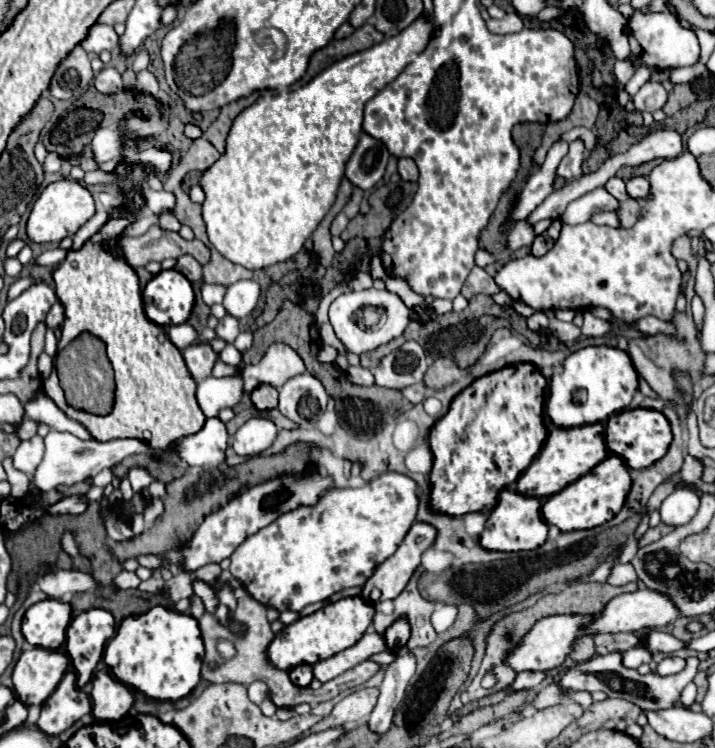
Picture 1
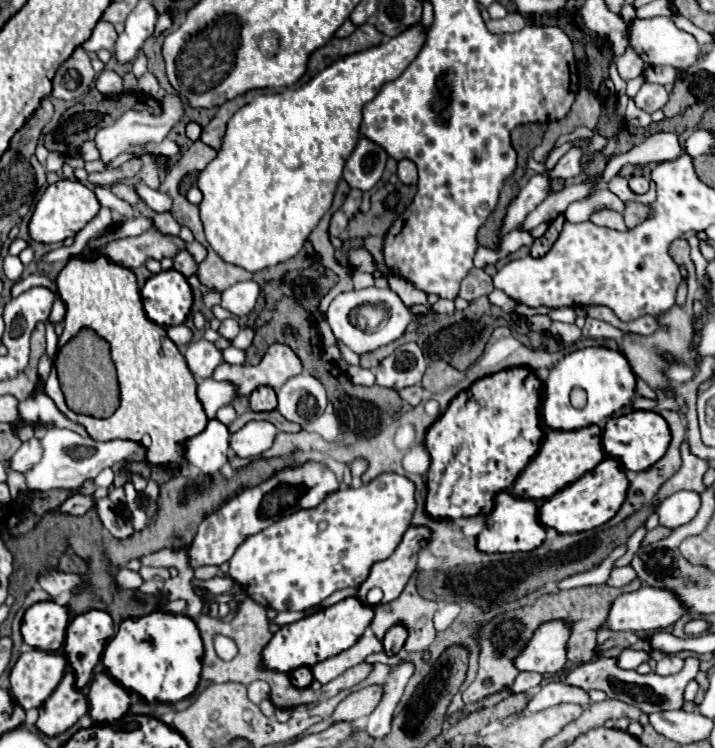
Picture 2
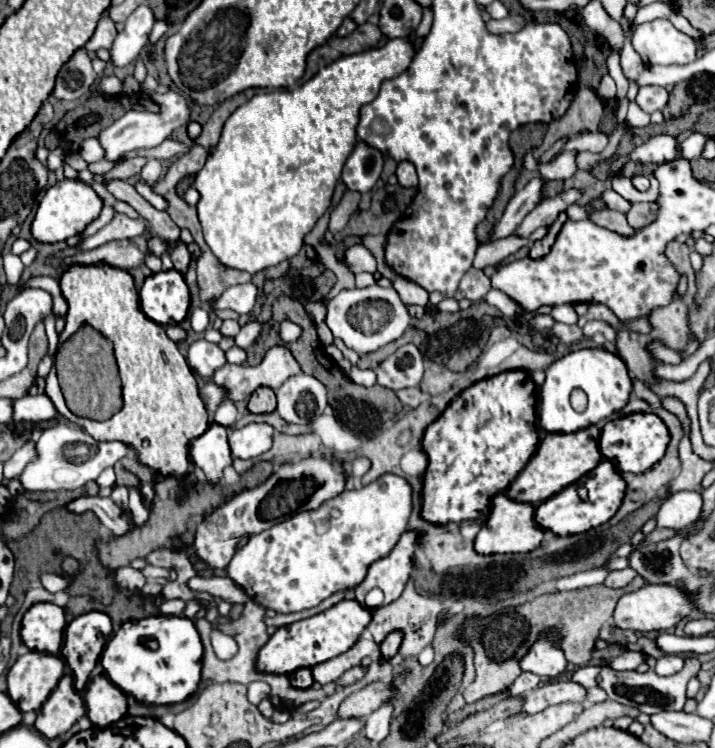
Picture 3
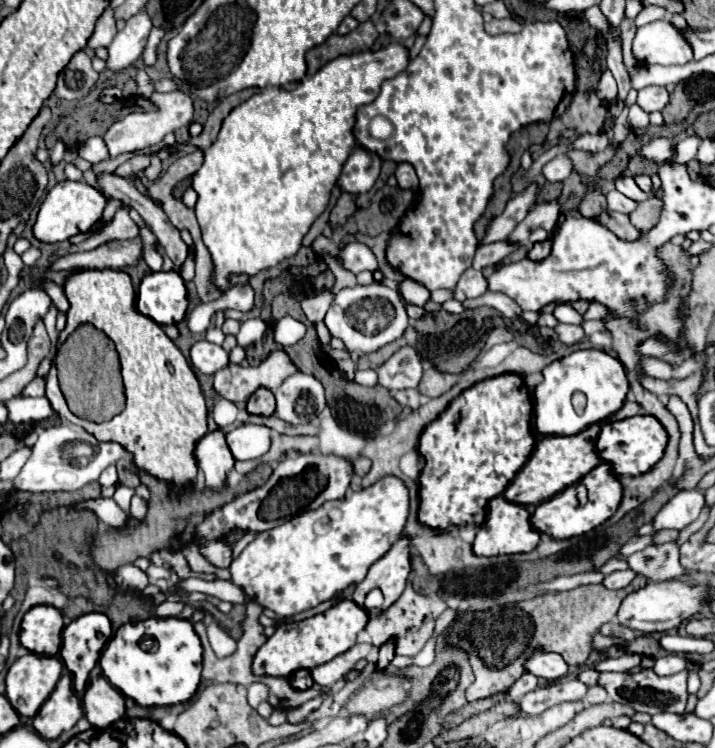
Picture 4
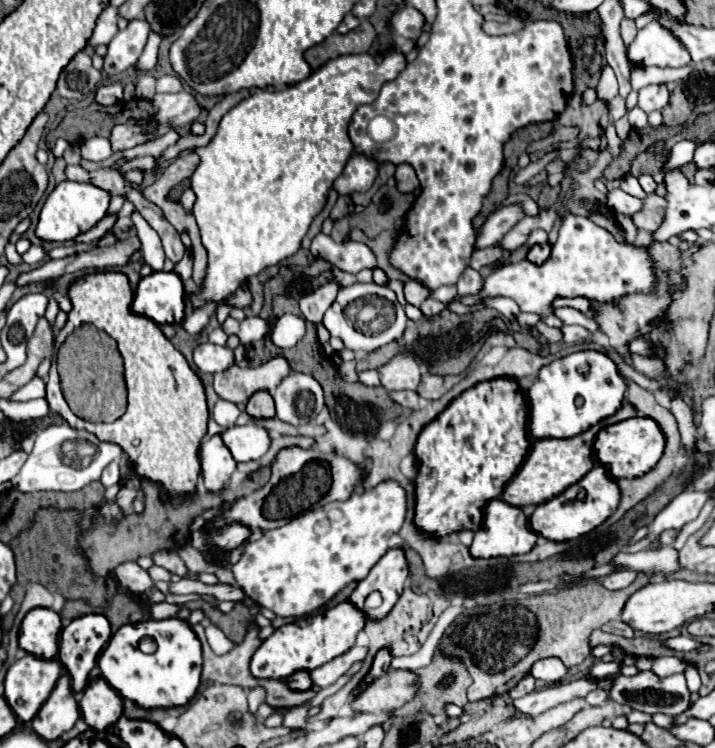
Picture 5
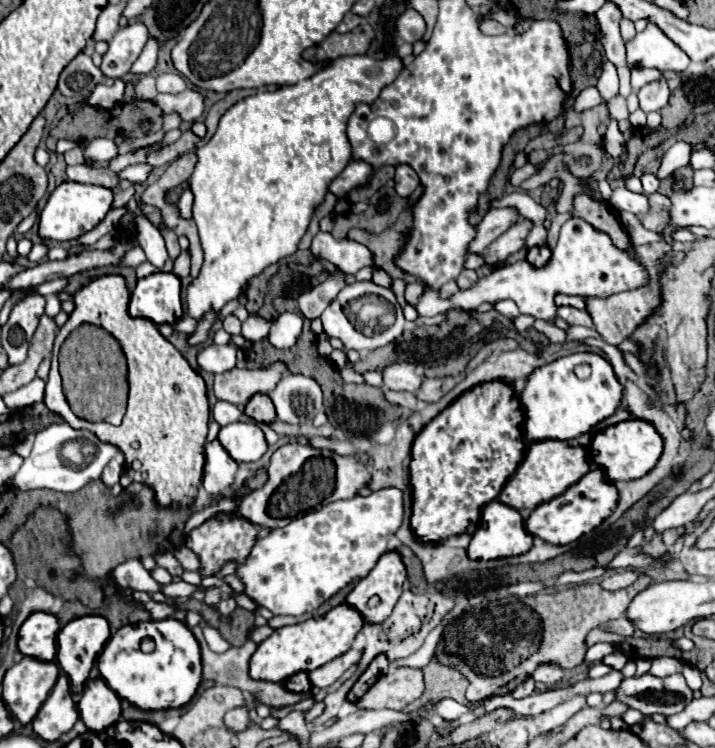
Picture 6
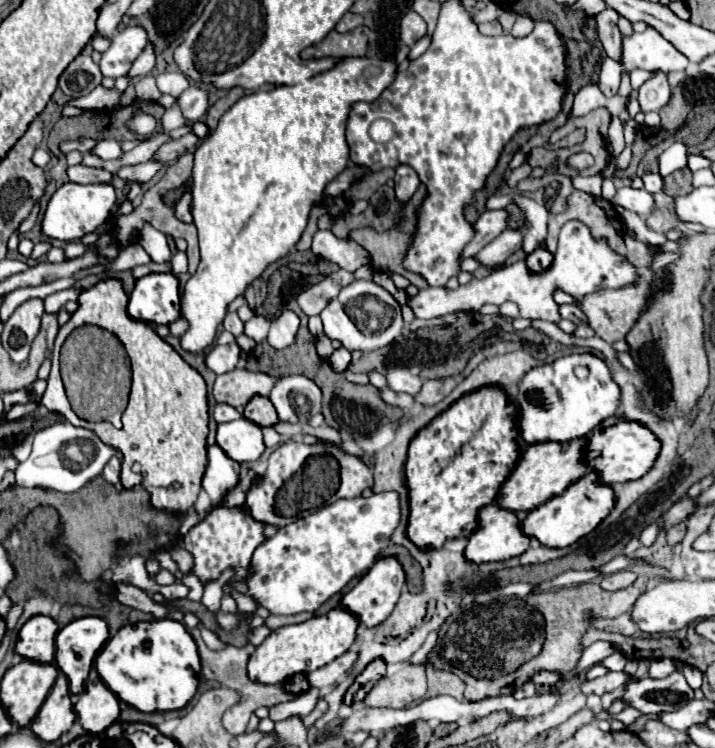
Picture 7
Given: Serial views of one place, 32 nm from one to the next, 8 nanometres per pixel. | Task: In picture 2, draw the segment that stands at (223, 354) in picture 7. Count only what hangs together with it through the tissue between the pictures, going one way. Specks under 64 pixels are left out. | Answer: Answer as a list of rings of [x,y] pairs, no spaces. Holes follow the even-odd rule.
[[[196,340],[188,344],[184,358],[194,378],[210,378],[214,368],[222,362],[222,352],[208,340]]]

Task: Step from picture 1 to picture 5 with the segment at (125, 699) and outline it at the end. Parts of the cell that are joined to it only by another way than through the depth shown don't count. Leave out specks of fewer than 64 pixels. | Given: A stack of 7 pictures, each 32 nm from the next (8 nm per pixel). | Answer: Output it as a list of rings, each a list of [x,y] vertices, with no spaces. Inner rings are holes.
[[[94,678],[88,682],[80,698],[80,708],[86,724],[100,732],[118,722],[124,712],[122,696],[104,678]]]

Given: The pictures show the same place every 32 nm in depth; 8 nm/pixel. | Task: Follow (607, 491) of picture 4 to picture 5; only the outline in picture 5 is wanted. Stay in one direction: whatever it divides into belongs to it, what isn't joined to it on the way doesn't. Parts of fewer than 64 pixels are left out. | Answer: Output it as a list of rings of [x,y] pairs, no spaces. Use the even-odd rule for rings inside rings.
[[[596,464],[580,482],[572,484],[566,488],[562,494],[554,496],[552,500],[546,500],[544,504],[536,506],[534,514],[530,516],[530,526],[536,534],[554,540],[554,542],[564,542],[564,540],[574,540],[582,534],[588,534],[596,526],[600,526],[612,512],[616,512],[620,502],[620,488],[618,482],[608,476],[608,470],[602,464]],[[578,490],[586,490],[586,498],[578,500]]]

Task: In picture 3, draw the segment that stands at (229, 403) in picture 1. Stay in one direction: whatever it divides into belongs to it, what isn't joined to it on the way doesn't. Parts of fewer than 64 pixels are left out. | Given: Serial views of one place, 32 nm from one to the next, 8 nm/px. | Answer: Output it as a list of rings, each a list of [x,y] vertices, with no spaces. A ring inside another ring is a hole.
[[[210,380],[210,382],[206,382],[206,384],[200,386],[200,398],[202,398],[204,404],[206,404],[210,425],[214,422],[214,412],[216,412],[216,408],[218,408],[224,400],[228,400],[228,390],[226,390],[226,388],[220,388],[214,380]]]

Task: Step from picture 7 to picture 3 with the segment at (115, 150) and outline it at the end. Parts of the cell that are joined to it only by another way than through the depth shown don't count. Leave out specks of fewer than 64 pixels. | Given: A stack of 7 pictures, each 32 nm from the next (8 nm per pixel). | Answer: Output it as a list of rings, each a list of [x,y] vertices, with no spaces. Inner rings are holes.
[[[88,138],[82,148],[80,148],[80,156],[86,160],[86,162],[98,162],[104,158],[104,150],[102,146],[98,144],[96,138]]]

